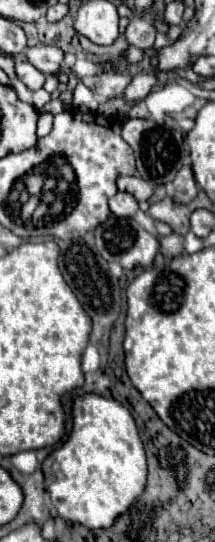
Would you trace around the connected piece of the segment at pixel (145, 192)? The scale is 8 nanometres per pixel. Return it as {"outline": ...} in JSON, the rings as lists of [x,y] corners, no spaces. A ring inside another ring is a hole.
{"outline":[[[118,177],[118,189],[134,195],[136,201],[148,201],[152,197],[152,183],[140,177]]]}

